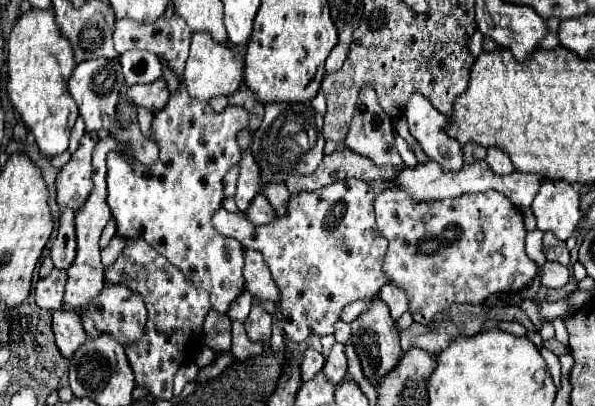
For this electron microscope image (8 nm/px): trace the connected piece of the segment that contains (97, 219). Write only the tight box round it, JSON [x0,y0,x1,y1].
[63,137,129,311]

